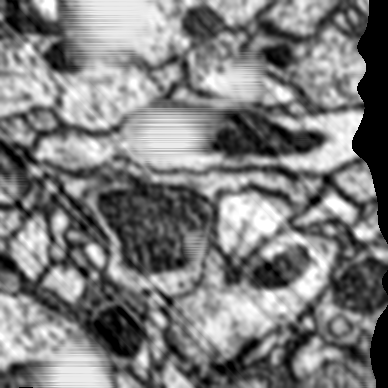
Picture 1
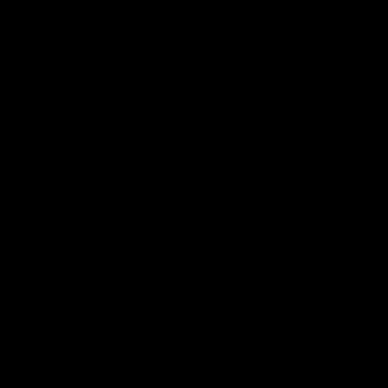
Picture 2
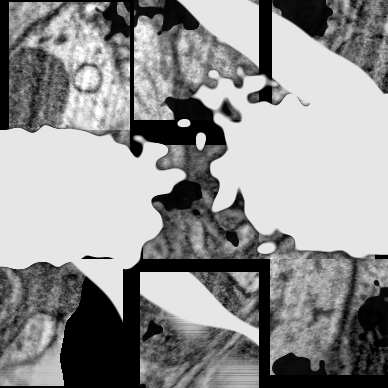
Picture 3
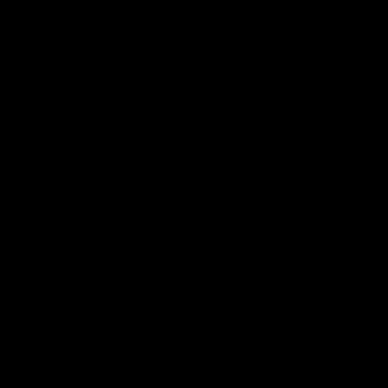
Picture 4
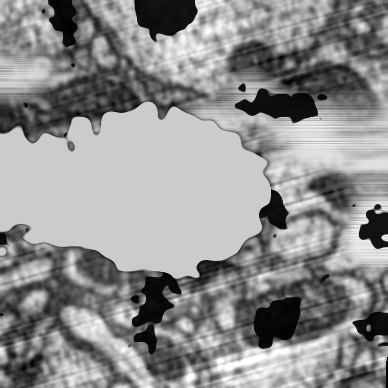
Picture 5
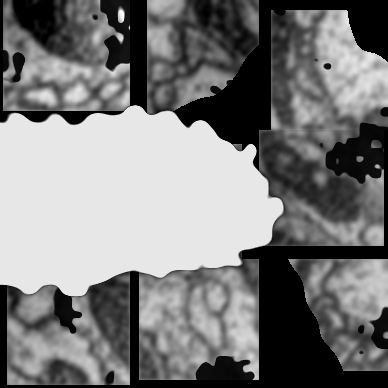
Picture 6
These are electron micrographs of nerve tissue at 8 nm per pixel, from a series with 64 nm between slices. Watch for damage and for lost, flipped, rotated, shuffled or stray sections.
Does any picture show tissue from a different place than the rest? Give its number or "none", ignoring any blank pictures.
3

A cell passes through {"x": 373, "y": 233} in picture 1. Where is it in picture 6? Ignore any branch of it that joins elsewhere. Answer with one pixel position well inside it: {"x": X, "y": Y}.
{"x": 163, "y": 96}

